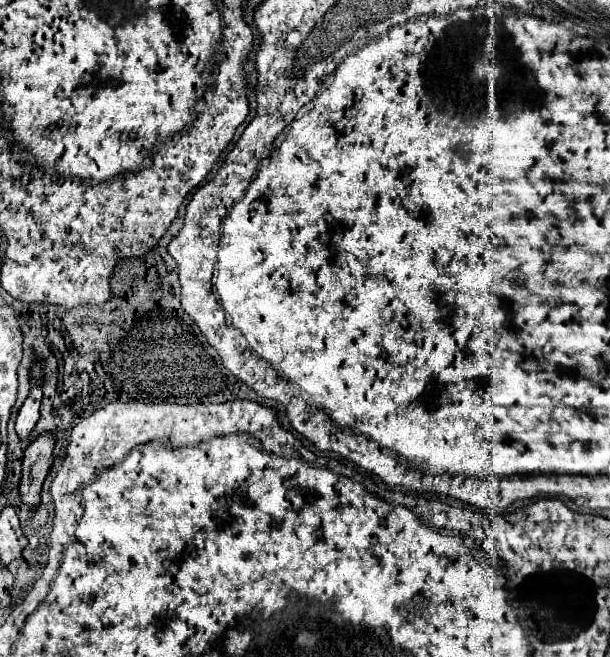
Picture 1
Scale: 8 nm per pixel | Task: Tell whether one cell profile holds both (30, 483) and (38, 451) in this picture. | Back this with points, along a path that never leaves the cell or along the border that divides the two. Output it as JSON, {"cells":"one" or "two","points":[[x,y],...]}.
{"cells":"one","points":[[26,469]]}

